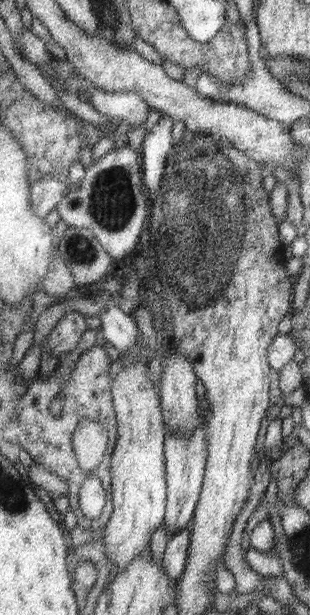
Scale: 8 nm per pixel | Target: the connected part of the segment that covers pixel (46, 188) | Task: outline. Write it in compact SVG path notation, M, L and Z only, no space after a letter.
M46 176L45 179L31 183L31 206L40 217L46 217L57 209L60 201L71 190L70 180L66 182Z

